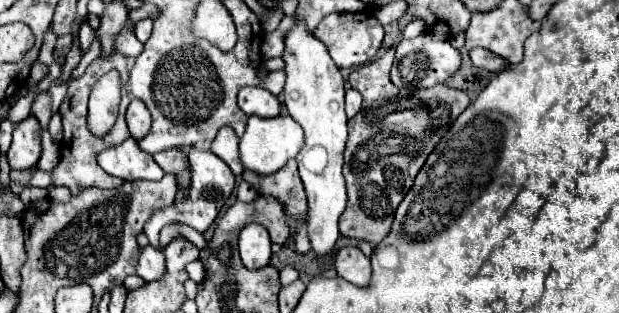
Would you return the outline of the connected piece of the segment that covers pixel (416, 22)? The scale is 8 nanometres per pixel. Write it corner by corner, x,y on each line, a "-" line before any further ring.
413,18
413,20
405,26
405,30
403,30
403,38
407,38
407,36
419,36
419,34
423,34
423,32
425,32
425,22
419,20
419,18

